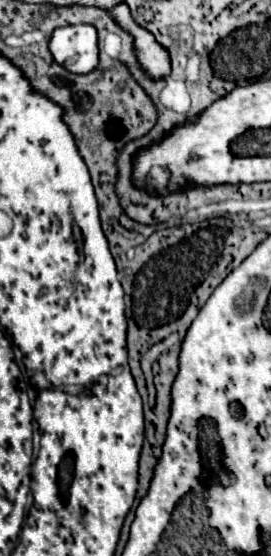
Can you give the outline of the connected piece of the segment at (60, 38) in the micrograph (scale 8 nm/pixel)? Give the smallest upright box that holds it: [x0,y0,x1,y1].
[49,24,99,74]

